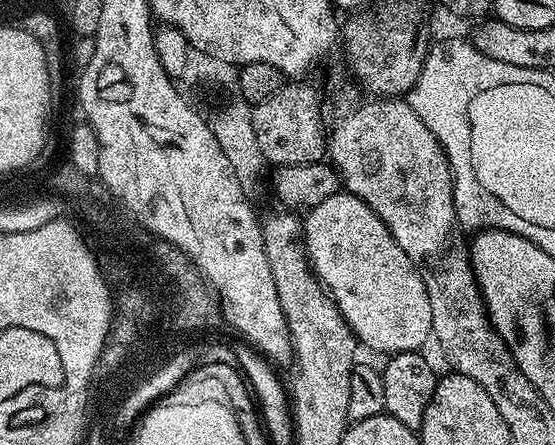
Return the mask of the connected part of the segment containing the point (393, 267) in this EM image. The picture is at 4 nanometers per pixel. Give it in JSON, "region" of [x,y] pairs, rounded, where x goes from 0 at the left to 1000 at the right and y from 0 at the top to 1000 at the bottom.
{"region":[[[613,427],[605,436],[598,436],[598,445],[584,445],[584,454],[577,454],[569,465],[557,470],[548,485],[548,546],[551,551],[551,580],[559,589],[559,600],[573,631],[580,636],[582,647],[595,658],[595,670],[613,697],[613,706],[627,724],[627,733],[638,746],[638,760],[645,766],[654,784],[668,782],[674,791],[695,791],[694,796],[708,796],[714,791],[751,791],[762,778],[760,771],[778,755],[778,688],[771,679],[771,652],[764,643],[764,634],[753,613],[753,600],[735,580],[735,571],[728,571],[728,562],[721,562],[721,553],[714,544],[714,535],[706,535],[706,526],[699,517],[699,508],[692,508],[692,499],[685,488],[668,472],[649,445],[641,445],[627,429]]]}

